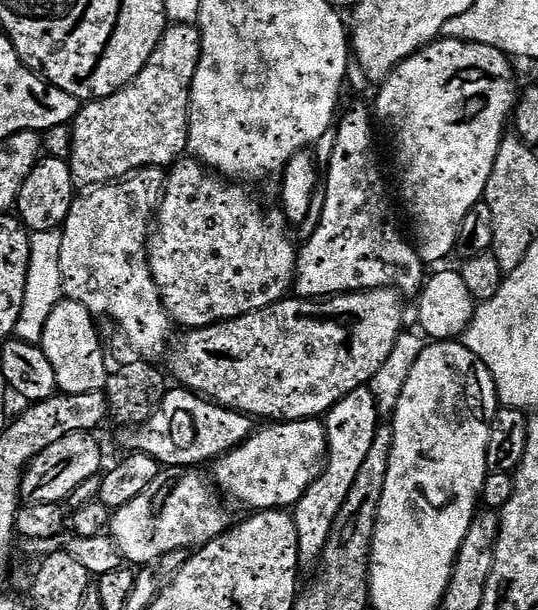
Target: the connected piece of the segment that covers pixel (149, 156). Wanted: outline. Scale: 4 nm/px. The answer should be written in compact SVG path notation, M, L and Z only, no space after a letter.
M178 24L170 27L161 39L160 46L151 54L148 66L131 83L120 88L115 94L86 103L77 113L77 119L71 125L71 138L87 140L89 136L93 136L93 138L107 136L109 140L105 140L105 144L91 146L91 150L97 150L97 160L103 160L103 164L91 166L91 156L89 156L89 162L77 164L77 166L89 166L89 168L74 170L74 181L78 185L85 184L81 186L108 184L120 181L138 170L145 170L141 168L163 167L162 169L164 169L182 159L189 146L189 85L193 83L195 70L200 60L201 29L193 24Z

